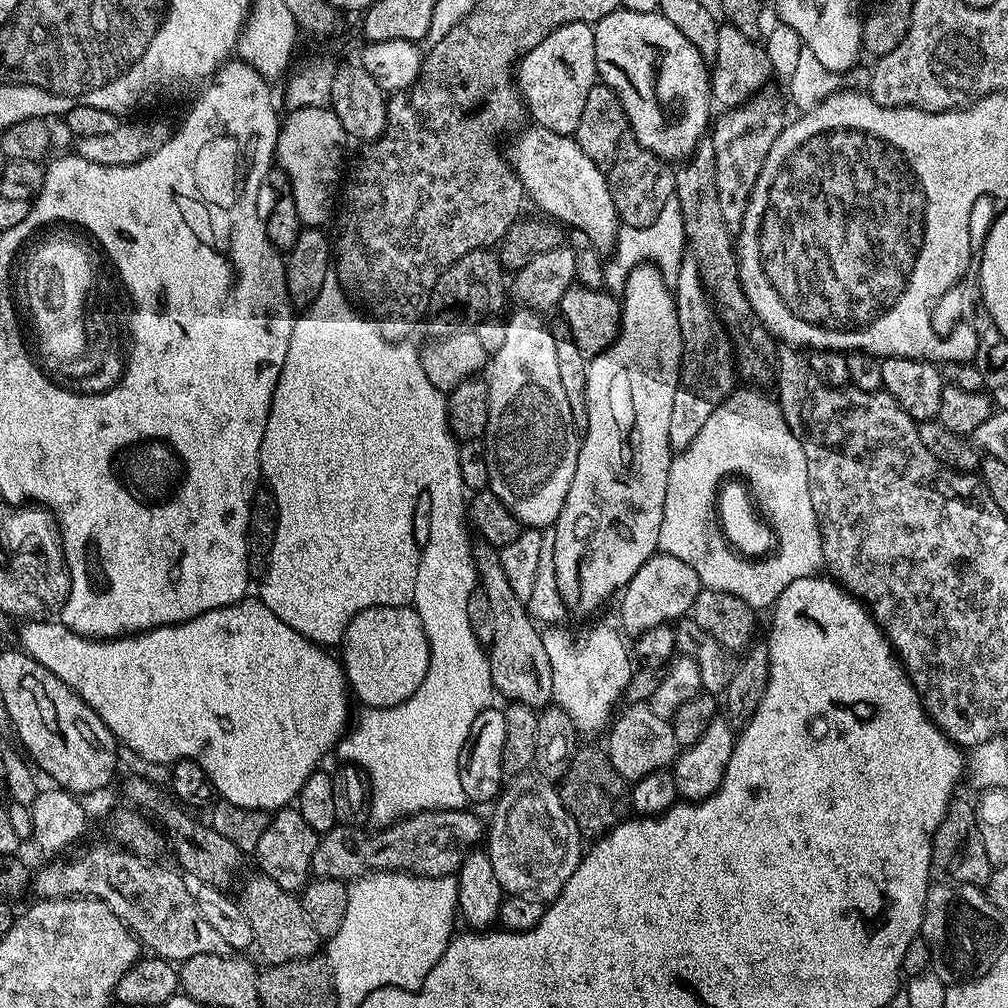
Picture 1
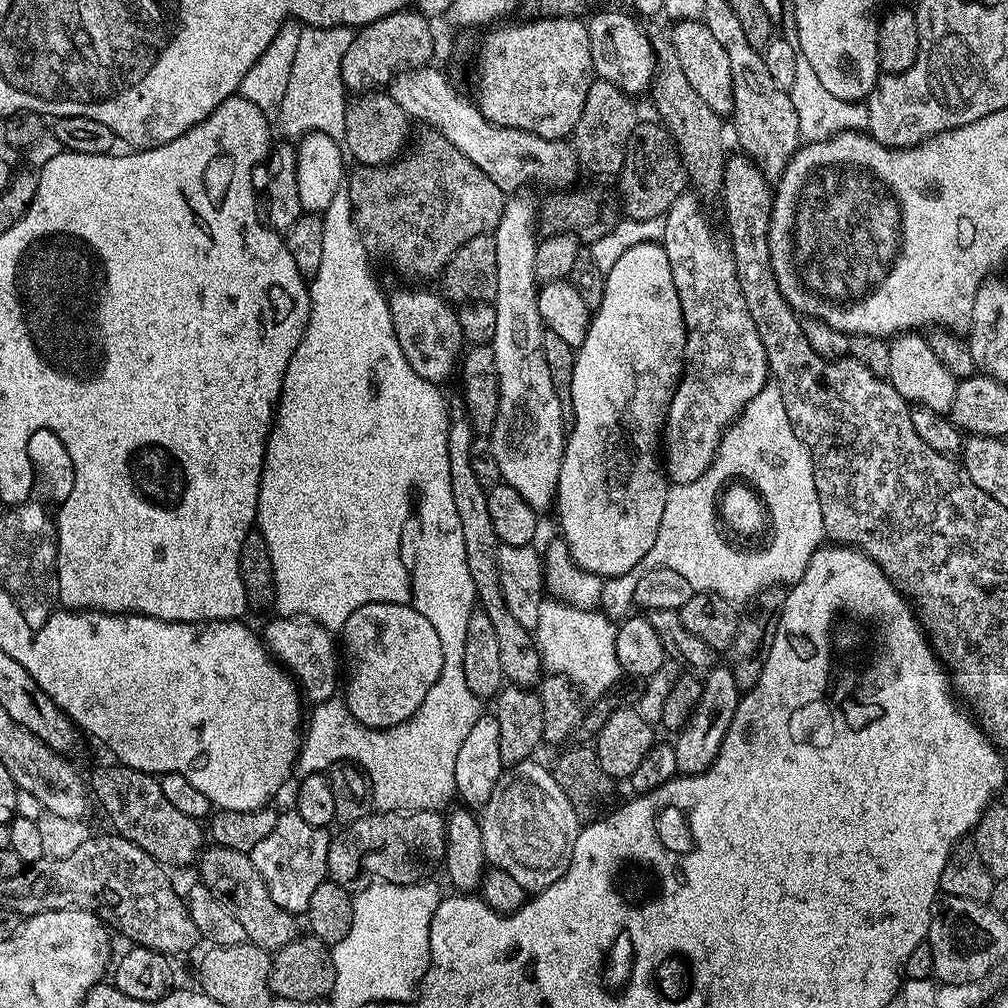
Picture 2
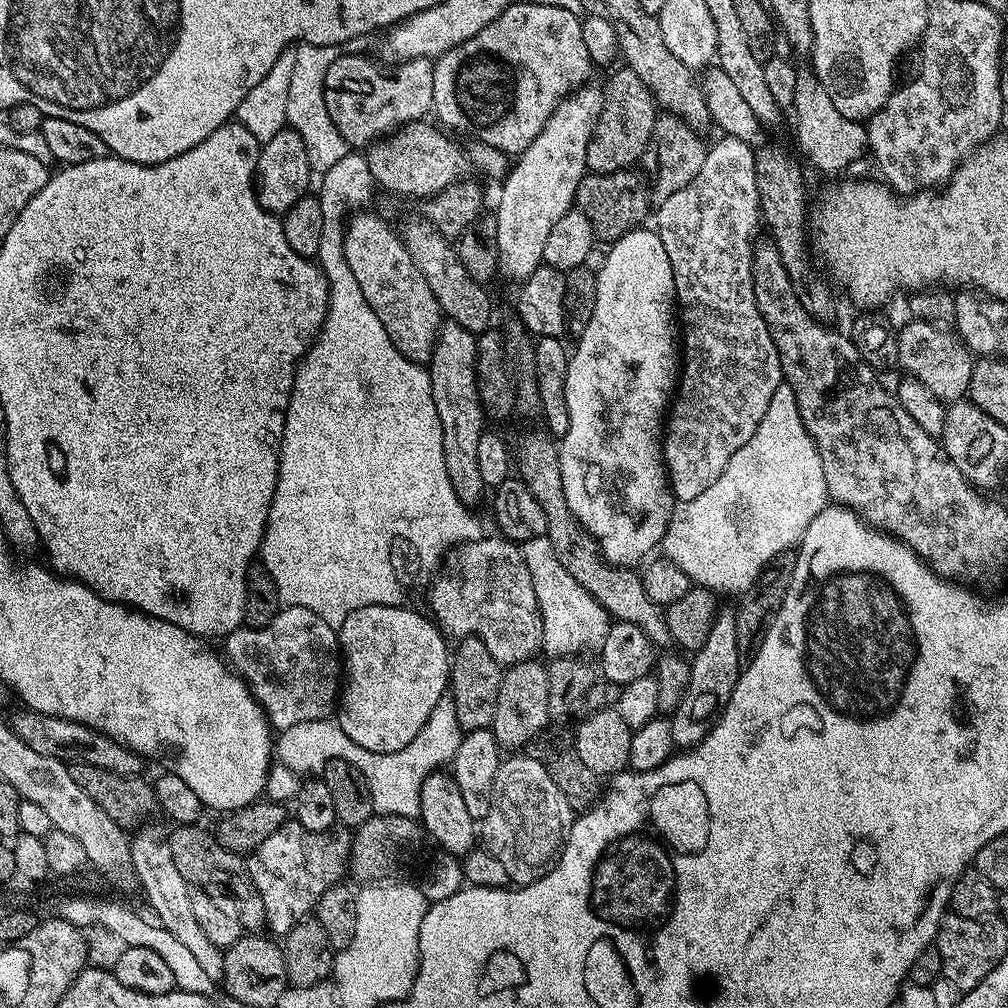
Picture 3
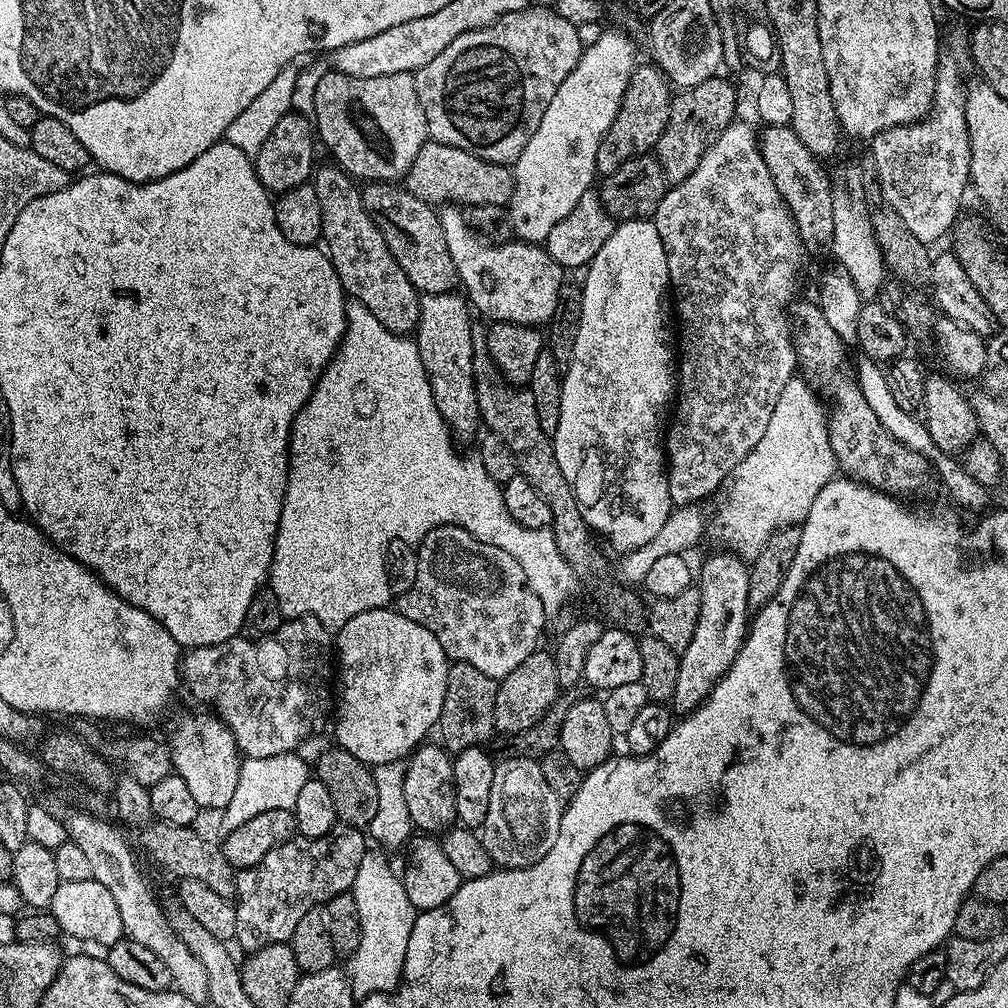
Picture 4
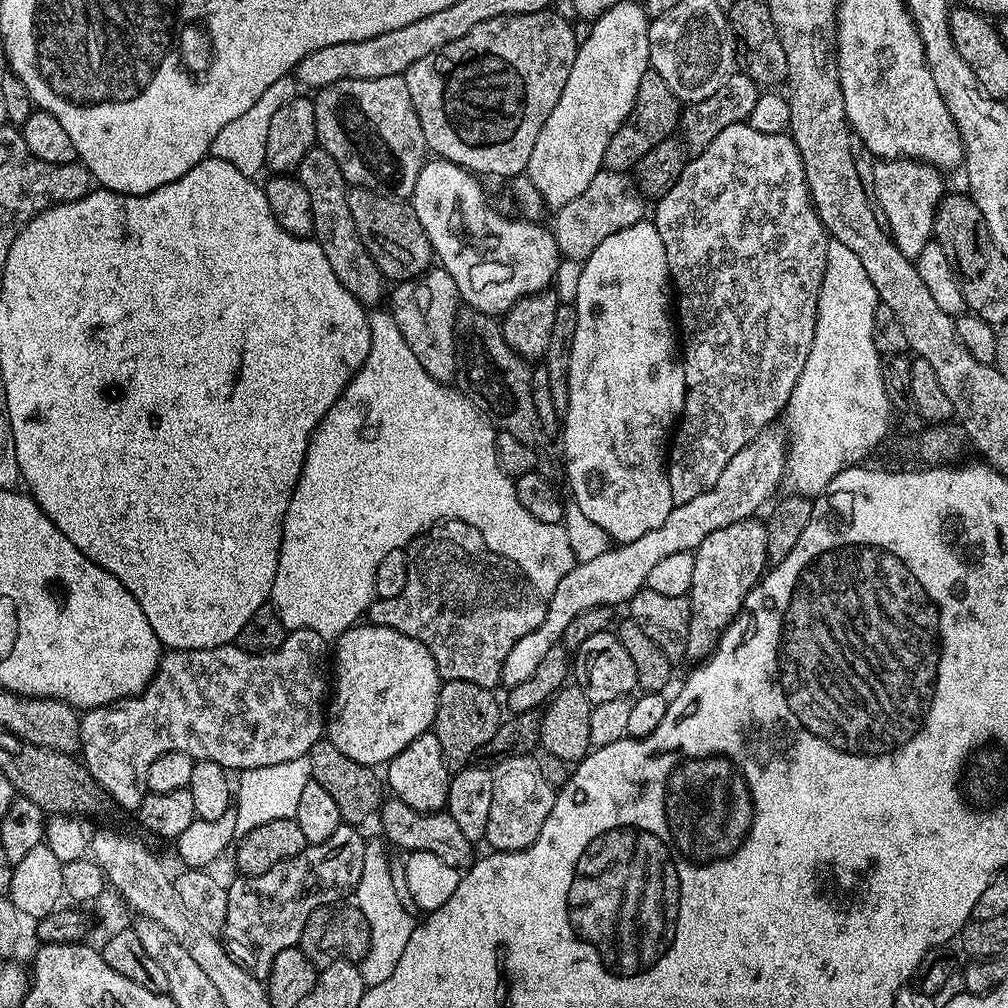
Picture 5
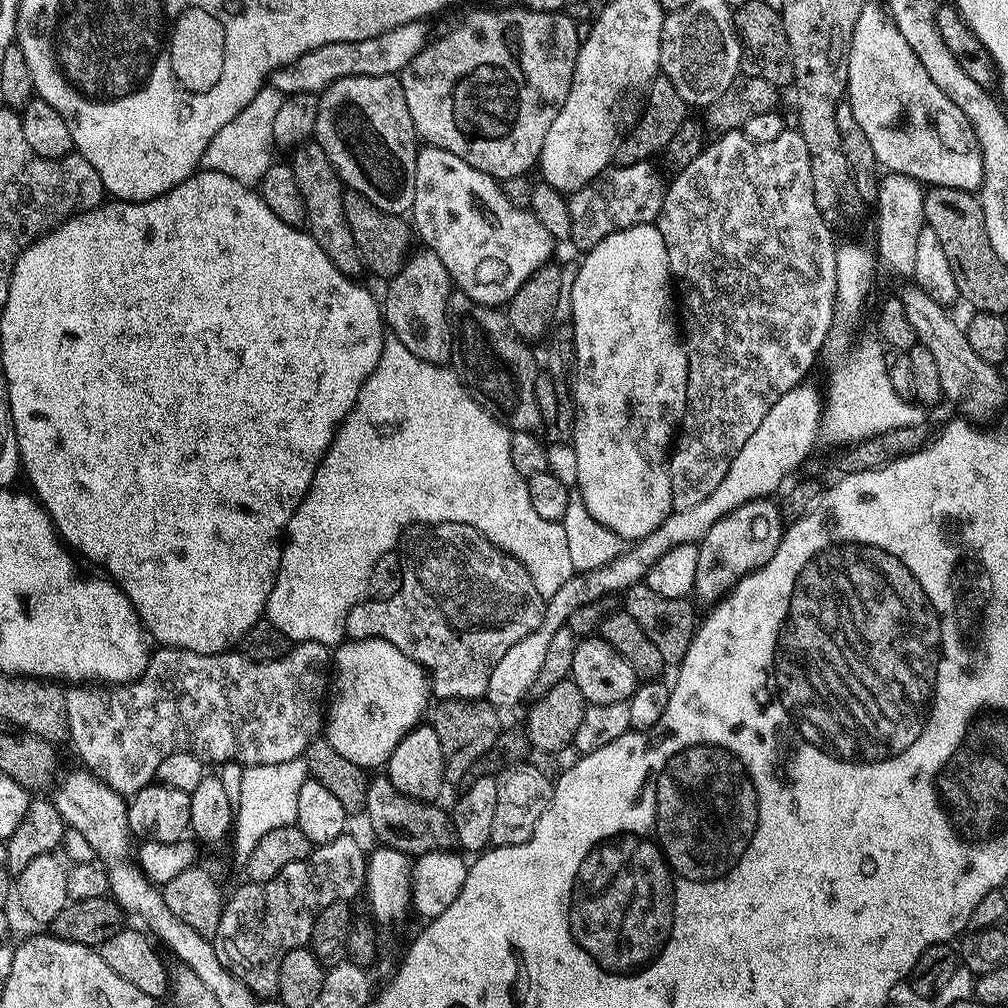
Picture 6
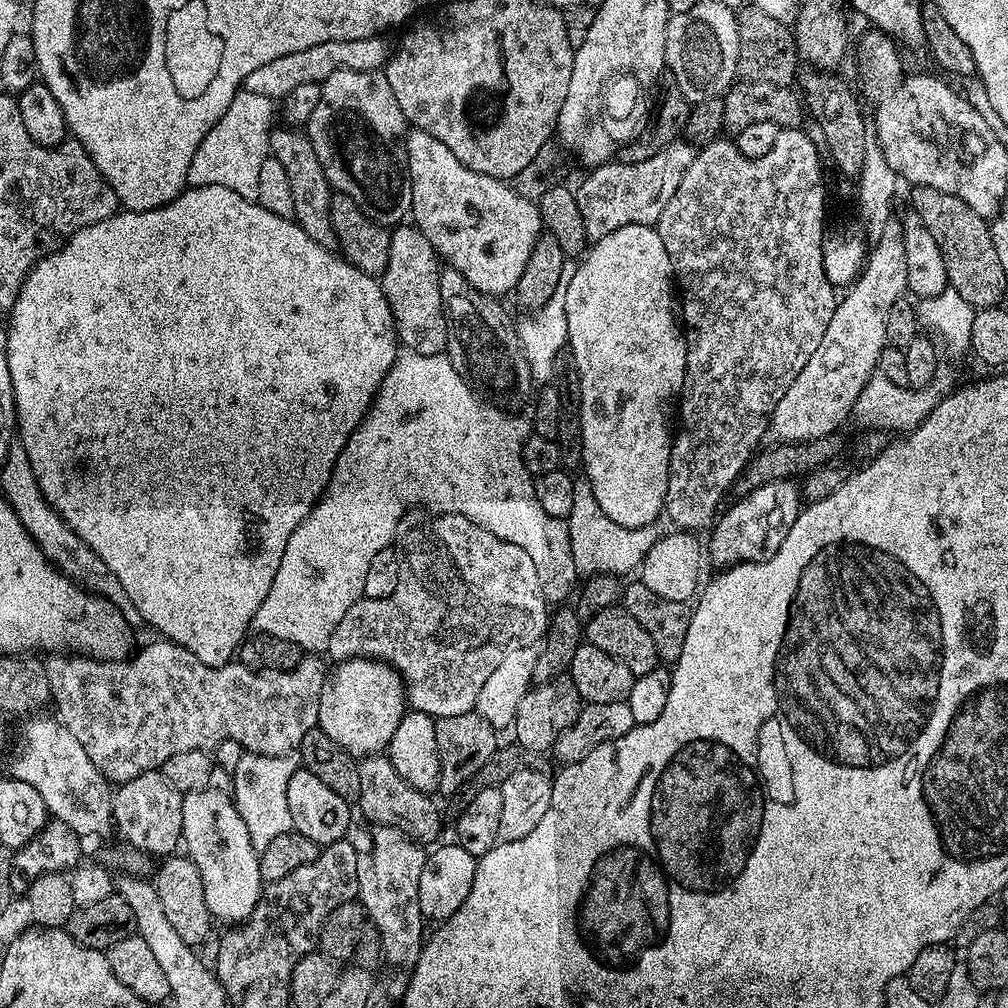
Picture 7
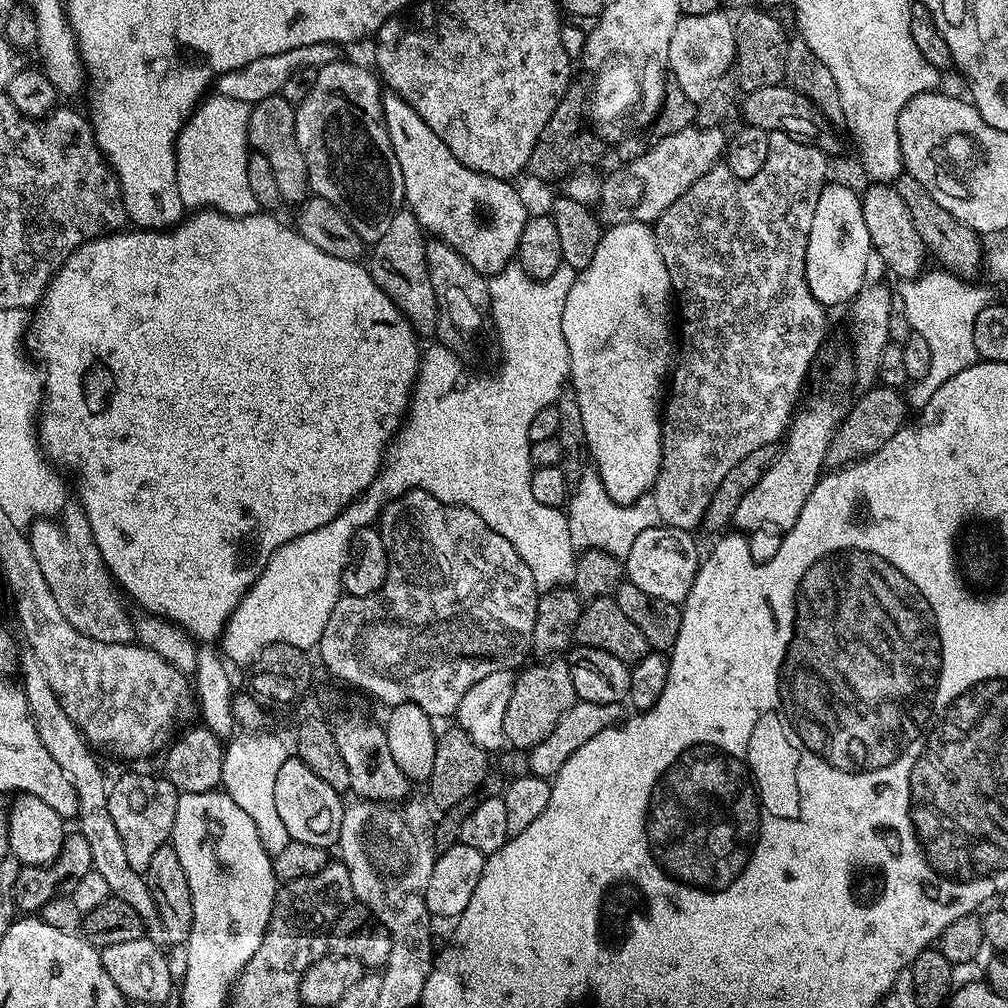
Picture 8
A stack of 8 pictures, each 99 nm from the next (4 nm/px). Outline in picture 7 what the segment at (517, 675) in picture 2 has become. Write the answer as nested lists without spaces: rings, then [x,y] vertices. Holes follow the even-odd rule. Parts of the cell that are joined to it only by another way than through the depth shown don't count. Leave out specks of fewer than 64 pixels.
[[[404,222],[391,229],[390,262],[386,262],[386,270],[379,277],[380,288],[384,292],[386,302],[390,306],[390,314],[396,323],[396,339],[401,345],[418,354],[441,355],[448,346],[448,315],[444,312],[442,290],[440,289],[441,261],[435,250],[426,242],[426,238],[411,223]]]

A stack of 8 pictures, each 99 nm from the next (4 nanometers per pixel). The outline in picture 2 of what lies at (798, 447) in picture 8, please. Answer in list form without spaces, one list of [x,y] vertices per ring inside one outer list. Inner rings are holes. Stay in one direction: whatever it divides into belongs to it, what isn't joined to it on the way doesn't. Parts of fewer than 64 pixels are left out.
[[[713,666],[708,669],[702,680],[702,698],[692,711],[685,728],[675,733],[676,740],[672,744],[674,759],[678,761],[677,773],[682,776],[697,776],[705,772],[718,758],[718,750],[722,750],[722,742],[726,738],[726,730],[730,730],[730,722],[734,722],[734,710],[738,710],[738,702],[742,695],[736,687],[731,667]]]

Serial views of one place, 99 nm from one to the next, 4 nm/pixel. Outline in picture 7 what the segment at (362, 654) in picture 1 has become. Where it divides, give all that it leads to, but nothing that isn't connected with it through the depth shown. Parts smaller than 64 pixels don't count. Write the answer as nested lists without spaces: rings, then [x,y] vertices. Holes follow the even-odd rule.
[[[367,656],[341,660],[335,667],[333,672],[331,669],[327,673],[322,686],[322,698],[318,706],[318,726],[332,741],[337,742],[340,748],[354,757],[363,758],[385,751],[406,711],[406,685],[400,673],[391,664]]]

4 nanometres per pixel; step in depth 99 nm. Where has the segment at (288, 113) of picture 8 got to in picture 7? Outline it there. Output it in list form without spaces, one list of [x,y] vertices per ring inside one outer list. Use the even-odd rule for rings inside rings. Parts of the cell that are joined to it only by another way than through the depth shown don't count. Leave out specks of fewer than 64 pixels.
[[[276,126],[268,135],[268,147],[271,156],[278,158],[278,162],[286,166],[286,175],[290,178],[290,191],[294,194],[296,223],[302,230],[306,230],[310,238],[314,238],[314,242],[318,242],[323,248],[335,249],[336,235],[330,218],[334,189],[322,170],[322,162],[318,162],[318,154],[314,154],[310,138],[303,131],[293,130],[288,126]]]

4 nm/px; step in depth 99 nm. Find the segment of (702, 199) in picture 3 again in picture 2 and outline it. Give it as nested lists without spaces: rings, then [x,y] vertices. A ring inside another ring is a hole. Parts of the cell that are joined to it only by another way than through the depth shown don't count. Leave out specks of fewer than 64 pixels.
[[[685,190],[665,215],[662,239],[684,319],[684,363],[662,433],[662,467],[672,484],[689,484],[706,474],[724,433],[770,380],[766,350],[740,289],[732,249],[716,241],[700,204],[701,197]]]

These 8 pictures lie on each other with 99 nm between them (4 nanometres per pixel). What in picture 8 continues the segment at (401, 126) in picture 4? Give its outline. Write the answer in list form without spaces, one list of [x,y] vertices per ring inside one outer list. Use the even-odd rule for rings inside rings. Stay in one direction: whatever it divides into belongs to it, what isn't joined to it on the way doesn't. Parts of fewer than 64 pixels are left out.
[[[337,58],[333,64],[316,72],[310,94],[302,103],[295,105],[295,109],[296,137],[308,163],[309,189],[342,210],[350,226],[354,226],[354,230],[358,230],[360,237],[369,245],[377,244],[382,234],[390,230],[394,214],[405,207],[402,166],[398,166],[398,158],[386,130],[382,84],[377,73],[372,70],[367,72],[360,64],[347,64],[344,58]]]

